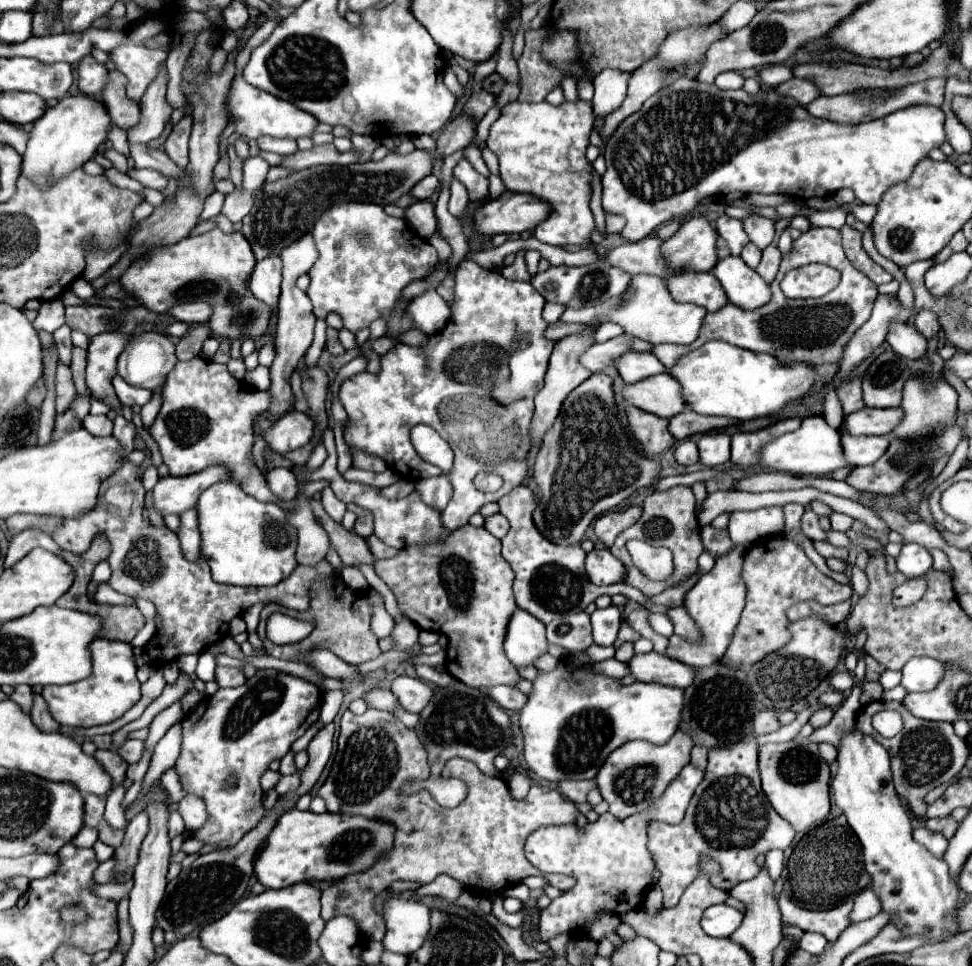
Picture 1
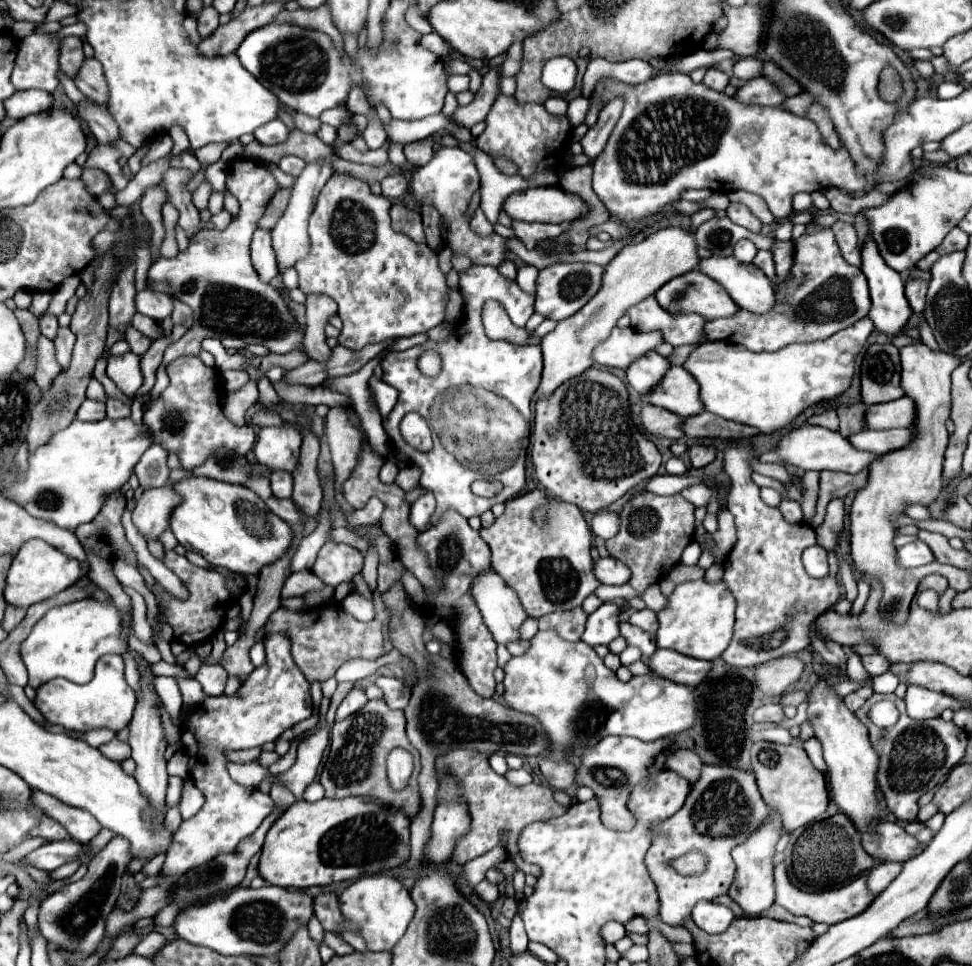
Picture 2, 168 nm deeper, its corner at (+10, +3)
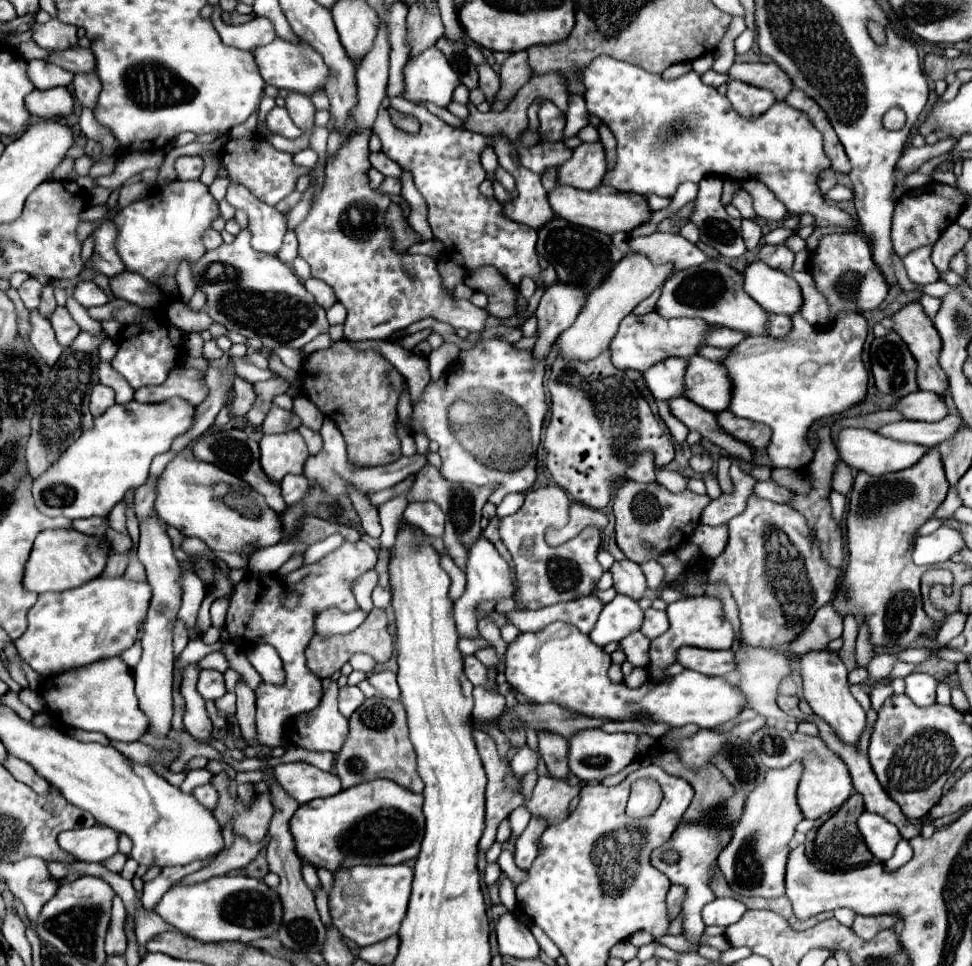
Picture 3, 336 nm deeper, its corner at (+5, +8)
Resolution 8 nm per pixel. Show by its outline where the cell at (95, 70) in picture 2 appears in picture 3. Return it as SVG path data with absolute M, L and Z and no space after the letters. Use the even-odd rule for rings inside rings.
M69 48L67 52L53 52L49 62L69 70L71 74L91 74L95 72L95 56L89 48Z

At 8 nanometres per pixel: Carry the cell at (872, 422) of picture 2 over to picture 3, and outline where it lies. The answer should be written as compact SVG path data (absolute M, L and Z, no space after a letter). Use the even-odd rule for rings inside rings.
M911 392L903 398L899 398L893 404L895 410L903 414L905 420L925 420L925 422L937 422L947 416L947 404L945 400L939 400L933 392Z

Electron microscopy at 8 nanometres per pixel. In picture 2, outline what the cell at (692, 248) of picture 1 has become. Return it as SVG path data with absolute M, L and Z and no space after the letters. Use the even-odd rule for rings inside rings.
M664 227L654 235L646 237L642 243L626 245L606 267L602 277L602 287L598 293L570 319L564 319L550 331L542 341L544 373L536 397L542 399L560 387L566 379L580 375L584 369L592 367L594 345L600 345L606 335L610 335L616 321L626 315L626 311L640 303L642 299L654 295L670 279L696 269L700 257L696 253L696 239L690 231L680 227Z

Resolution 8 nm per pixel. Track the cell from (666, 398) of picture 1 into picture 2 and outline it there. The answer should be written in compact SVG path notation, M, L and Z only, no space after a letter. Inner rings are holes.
M672 365L662 383L650 395L646 395L644 401L670 409L680 417L692 417L694 413L704 411L698 381L694 381L694 377L682 365Z

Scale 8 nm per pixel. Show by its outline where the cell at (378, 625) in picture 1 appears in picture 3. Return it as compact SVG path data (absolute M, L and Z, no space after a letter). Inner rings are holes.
M329 608L317 616L315 632L321 636L345 634L345 632L355 630L365 618L367 618L367 612L363 612L361 608L357 608L353 612L341 612L339 608Z

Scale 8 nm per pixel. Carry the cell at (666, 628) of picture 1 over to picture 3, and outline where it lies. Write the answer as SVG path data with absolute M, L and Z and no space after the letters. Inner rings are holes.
M645 610L645 616L643 616L643 624L641 624L641 632L647 636L647 638L657 638L661 636L665 630L669 628L669 622L667 622L667 614L661 612L661 610Z

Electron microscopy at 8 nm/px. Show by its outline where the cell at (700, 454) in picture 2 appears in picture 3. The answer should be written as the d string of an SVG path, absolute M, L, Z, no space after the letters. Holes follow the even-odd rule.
M697 454L691 458L691 468L695 472L709 472L711 466L713 466L713 460L709 454Z

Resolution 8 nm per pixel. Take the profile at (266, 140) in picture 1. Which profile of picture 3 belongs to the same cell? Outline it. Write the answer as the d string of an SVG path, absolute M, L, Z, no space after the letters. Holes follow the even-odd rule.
M275 106L269 114L267 114L267 128L271 134L279 134L285 138L295 138L301 136L299 128L293 124L293 120L289 118L289 112L285 108Z

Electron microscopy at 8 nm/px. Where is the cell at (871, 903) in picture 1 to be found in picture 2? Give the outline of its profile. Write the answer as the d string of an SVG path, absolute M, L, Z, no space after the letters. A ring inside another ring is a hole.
M878 863L874 869L870 869L868 889L874 895L882 893L890 885L890 881L894 881L898 877L900 871L902 871L902 863Z

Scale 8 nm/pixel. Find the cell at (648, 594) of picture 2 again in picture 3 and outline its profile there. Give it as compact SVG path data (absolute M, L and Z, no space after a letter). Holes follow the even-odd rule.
M649 560L647 564L641 564L641 570L643 570L643 574L647 576L647 586L649 586L651 590L655 590L655 588L659 588L661 584L665 584L665 568L663 568L659 562Z

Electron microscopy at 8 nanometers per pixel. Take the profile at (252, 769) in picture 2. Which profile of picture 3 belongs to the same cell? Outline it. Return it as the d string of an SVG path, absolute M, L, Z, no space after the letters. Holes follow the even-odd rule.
M305 762L279 764L273 768L275 778L281 786L299 802L305 804L313 798L327 798L337 794L339 778L331 772L323 772L319 768Z

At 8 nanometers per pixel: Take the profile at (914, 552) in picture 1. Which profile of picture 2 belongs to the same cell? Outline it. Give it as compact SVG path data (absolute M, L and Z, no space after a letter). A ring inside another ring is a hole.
M916 539L914 543L908 543L908 545L898 549L898 561L904 567L920 567L920 565L932 563L934 555L932 555L930 547L924 541Z

